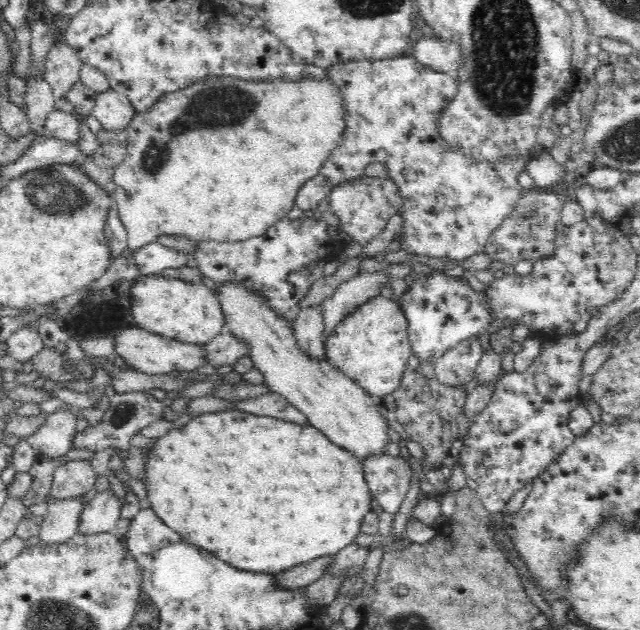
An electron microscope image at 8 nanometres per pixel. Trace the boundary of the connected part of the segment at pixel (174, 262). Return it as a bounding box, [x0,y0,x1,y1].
[134,240,187,275]

